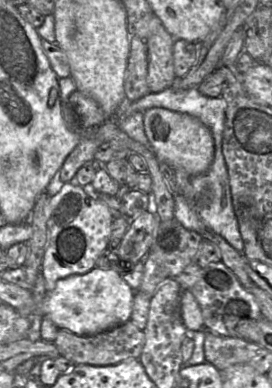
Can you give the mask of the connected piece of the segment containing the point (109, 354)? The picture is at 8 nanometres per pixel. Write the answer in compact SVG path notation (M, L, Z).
M131 320L95 335L76 335L68 330L59 329L54 340L60 354L74 365L114 365L121 361L136 358L142 352L145 335Z

